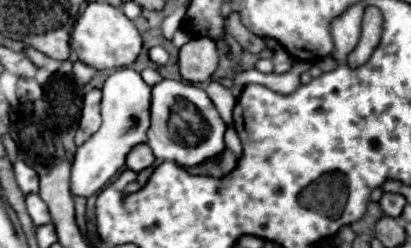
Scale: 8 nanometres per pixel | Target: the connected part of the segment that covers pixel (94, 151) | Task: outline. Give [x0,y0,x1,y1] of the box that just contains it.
[70,68,150,198]

